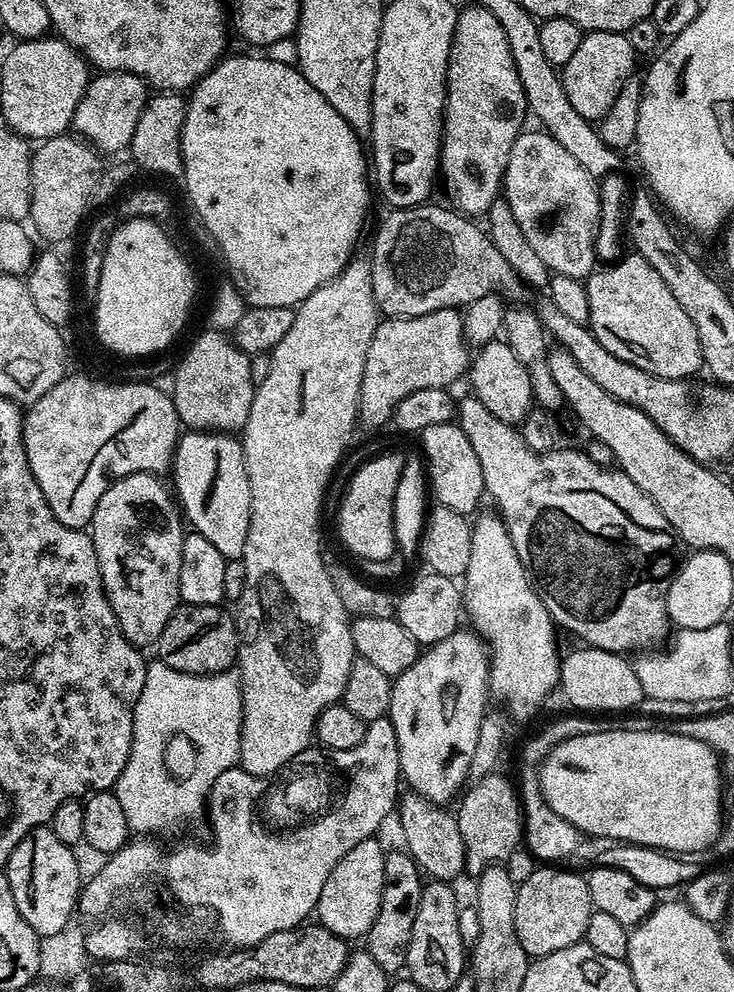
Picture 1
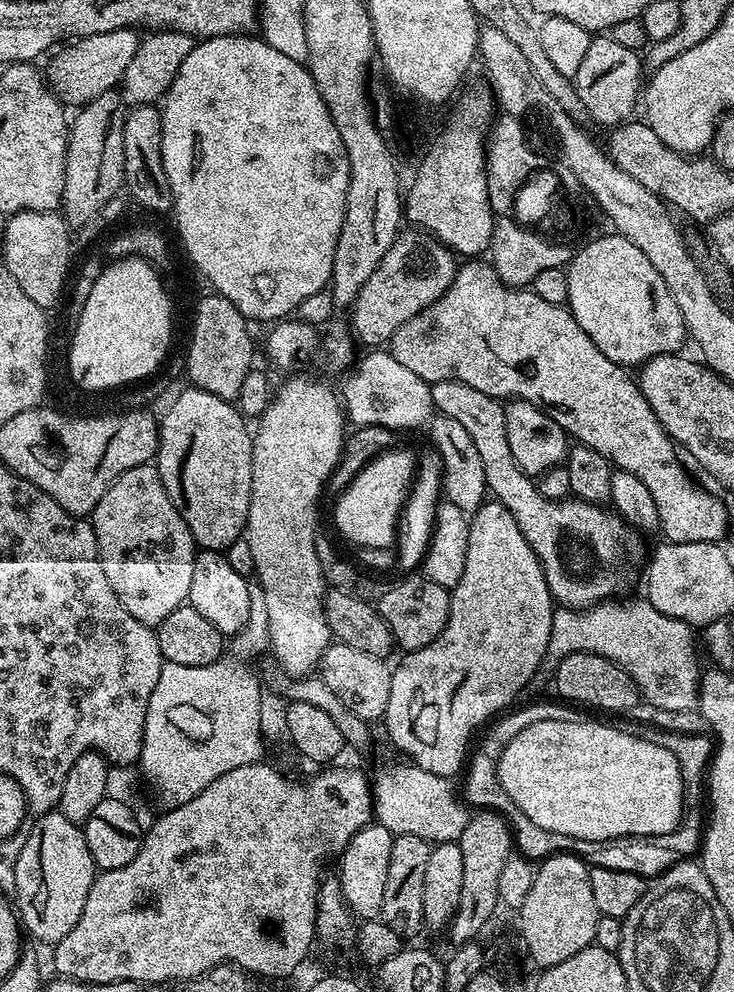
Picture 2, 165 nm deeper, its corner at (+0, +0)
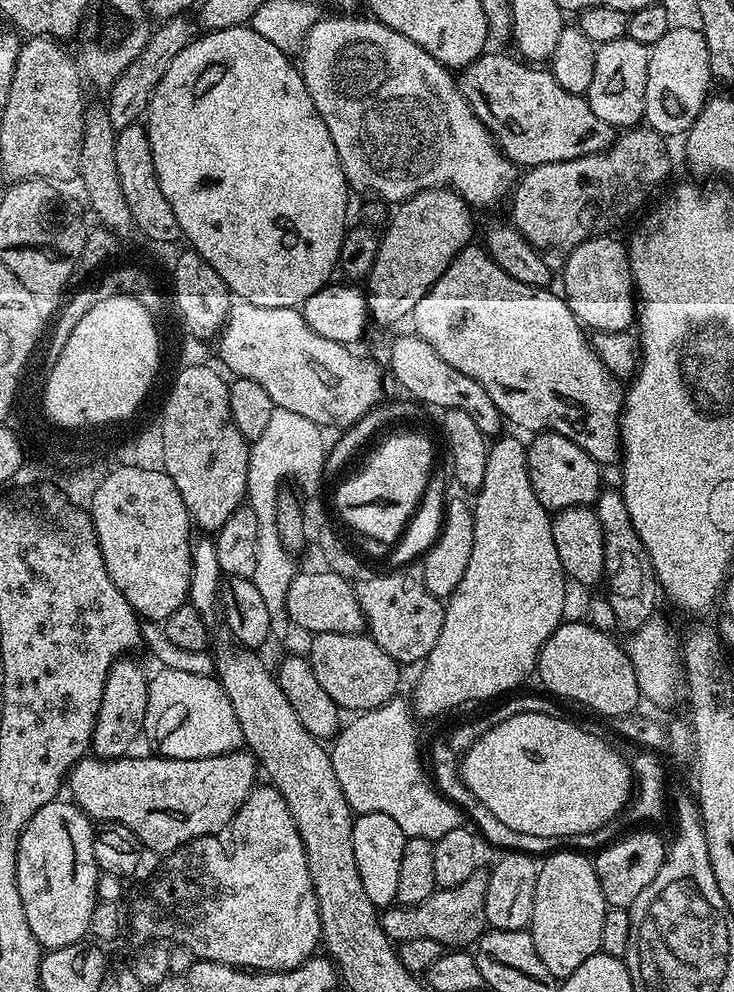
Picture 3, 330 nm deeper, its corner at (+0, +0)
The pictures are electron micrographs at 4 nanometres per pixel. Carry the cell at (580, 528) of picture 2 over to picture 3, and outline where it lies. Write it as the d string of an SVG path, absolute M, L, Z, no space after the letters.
M409 334L400 336L393 342L392 376L409 392L405 393L413 401L423 402L425 405L437 404L437 409L440 410L446 408L466 410L466 414L474 418L478 430L482 430L484 436L496 438L501 435L502 417L498 406L494 406L490 394L486 394L486 390L482 390L482 386L474 382L474 378L466 378L462 370L454 370L454 366L450 366L450 362L441 358L438 350L434 350L434 346L430 346L430 342L426 342L420 336Z

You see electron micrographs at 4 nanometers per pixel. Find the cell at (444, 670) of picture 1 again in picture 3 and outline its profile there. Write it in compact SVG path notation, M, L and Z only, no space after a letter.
M504 434L489 447L486 478L482 478L482 486L475 496L472 509L474 551L470 553L470 562L466 566L466 574L462 574L462 582L458 582L458 590L447 597L442 634L438 634L434 650L430 650L427 660L419 669L421 672L416 680L416 693L410 697L417 717L440 716L467 700L503 697L516 690L511 688L518 687L531 672L533 675L537 671L542 646L565 619L564 567L554 546L552 516L549 509L538 502L538 494L534 494L534 486L530 484L525 441Z

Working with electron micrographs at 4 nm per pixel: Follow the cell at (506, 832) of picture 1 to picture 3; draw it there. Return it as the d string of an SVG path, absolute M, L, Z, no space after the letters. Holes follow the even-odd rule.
M481 870L470 874L466 882L453 888L441 888L433 892L426 902L393 906L380 912L380 925L388 939L393 942L430 938L443 944L448 950L464 950L475 945L486 931L486 886L488 872ZM472 944L472 945L468 945Z

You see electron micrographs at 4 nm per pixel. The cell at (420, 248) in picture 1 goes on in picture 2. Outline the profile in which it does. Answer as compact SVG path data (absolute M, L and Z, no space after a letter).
M415 226L405 227L394 238L386 258L378 262L378 270L366 278L362 290L358 290L356 299L350 305L352 328L350 332L357 341L368 346L384 346L391 341L392 335L414 314L426 310L454 282L458 267L457 253L447 248L426 231Z

